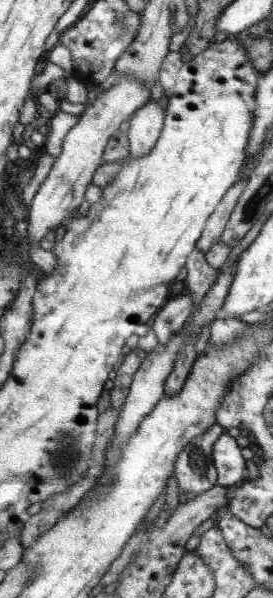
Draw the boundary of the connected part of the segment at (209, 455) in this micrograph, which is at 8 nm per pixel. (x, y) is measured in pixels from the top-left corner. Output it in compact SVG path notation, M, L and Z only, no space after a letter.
M218 422L212 424L204 434L196 436L178 456L174 472L178 488L180 491L190 492L180 493L180 503L192 500L200 492L211 490L212 486L217 484L219 475L215 467L214 445L224 430Z

